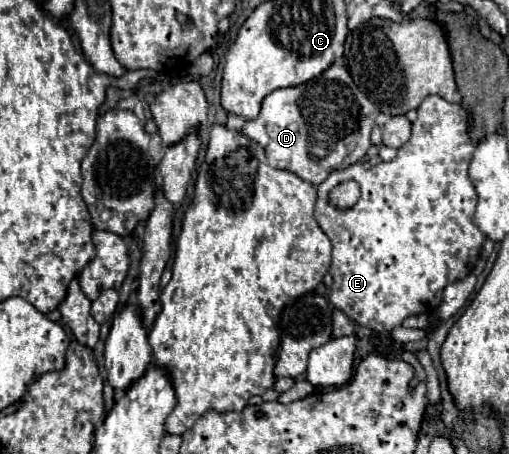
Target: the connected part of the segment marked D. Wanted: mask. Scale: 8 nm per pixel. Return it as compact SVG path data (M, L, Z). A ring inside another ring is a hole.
M333 63L325 73L303 85L269 93L263 99L259 117L247 121L243 133L265 149L269 165L319 185L333 169L339 171L363 161L371 147L369 135L375 117L375 105L359 91L349 71L343 65Z

